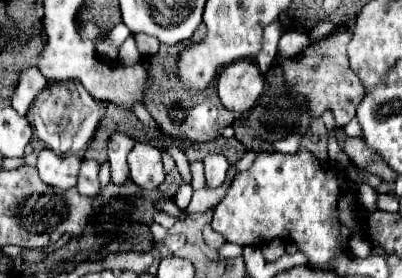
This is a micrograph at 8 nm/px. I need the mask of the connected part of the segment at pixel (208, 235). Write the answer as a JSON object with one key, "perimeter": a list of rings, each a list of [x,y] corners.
{"perimeter":[[[207,224],[207,226],[203,228],[203,240],[205,240],[205,244],[211,246],[211,248],[219,248],[219,246],[225,244],[225,238],[221,238],[221,234],[213,232],[213,230],[211,230],[211,224]]]}

